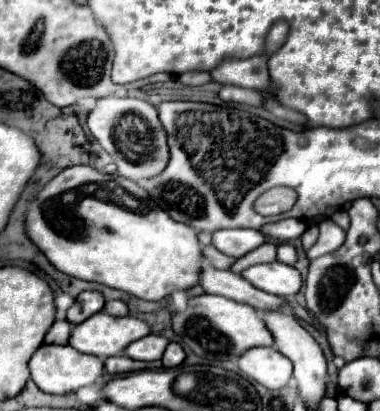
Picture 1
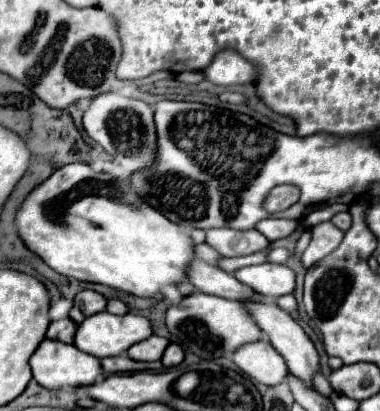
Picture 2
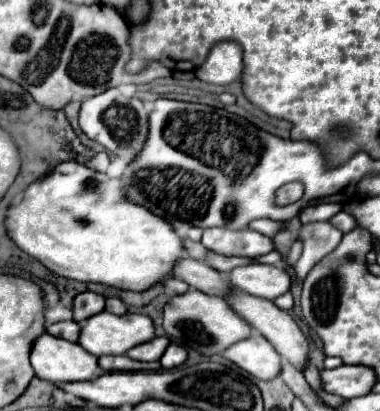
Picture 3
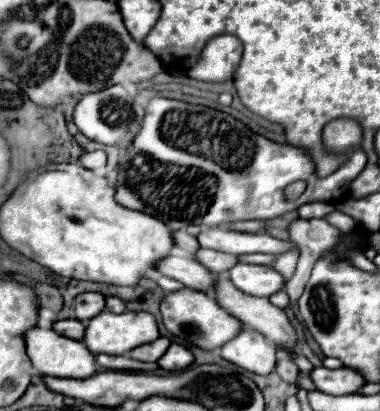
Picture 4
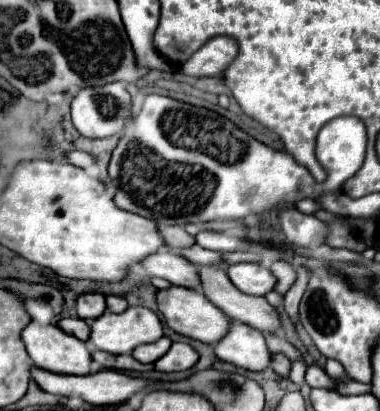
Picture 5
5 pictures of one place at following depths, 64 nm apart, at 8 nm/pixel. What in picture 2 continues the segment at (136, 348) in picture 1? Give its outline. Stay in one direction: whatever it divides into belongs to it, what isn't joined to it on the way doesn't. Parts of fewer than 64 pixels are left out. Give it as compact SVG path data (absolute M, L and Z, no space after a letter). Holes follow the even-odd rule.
M152 334L150 338L132 344L132 348L128 348L126 354L132 360L160 360L168 344L170 344L168 338L160 338L160 336Z

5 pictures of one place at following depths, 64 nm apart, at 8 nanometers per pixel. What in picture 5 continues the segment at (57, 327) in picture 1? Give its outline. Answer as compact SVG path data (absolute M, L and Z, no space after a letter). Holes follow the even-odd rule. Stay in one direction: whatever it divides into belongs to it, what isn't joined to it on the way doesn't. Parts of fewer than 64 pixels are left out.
M62 318L62 320L58 322L58 328L64 330L66 334L72 334L72 336L84 340L84 342L88 340L88 334L90 334L88 322L84 322L84 320L80 320L80 318Z

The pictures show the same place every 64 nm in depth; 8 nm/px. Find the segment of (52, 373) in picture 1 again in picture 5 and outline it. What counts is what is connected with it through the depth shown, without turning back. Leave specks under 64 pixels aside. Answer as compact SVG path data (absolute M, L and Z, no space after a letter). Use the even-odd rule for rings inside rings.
M30 322L24 330L22 330L22 340L26 346L26 352L32 360L32 364L36 368L44 368L48 372L56 372L58 374L76 374L76 376L86 376L90 374L90 362L92 362L92 354L86 348L86 342L62 332L58 326L42 326L38 322Z

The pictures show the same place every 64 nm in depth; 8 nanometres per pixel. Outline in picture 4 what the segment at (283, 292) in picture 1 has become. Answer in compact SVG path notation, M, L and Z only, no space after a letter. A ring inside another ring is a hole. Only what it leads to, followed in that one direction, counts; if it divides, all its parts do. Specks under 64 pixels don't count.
M240 262L228 272L228 276L236 288L250 296L270 298L286 286L284 278L280 278L280 274L272 266L254 266Z

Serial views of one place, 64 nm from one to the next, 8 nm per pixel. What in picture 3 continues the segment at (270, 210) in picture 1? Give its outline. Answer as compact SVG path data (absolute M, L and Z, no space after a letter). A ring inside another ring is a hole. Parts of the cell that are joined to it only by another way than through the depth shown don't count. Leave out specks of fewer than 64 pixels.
M292 182L292 184L284 184L276 190L276 206L288 206L292 202L296 202L302 196L304 188L300 182Z

